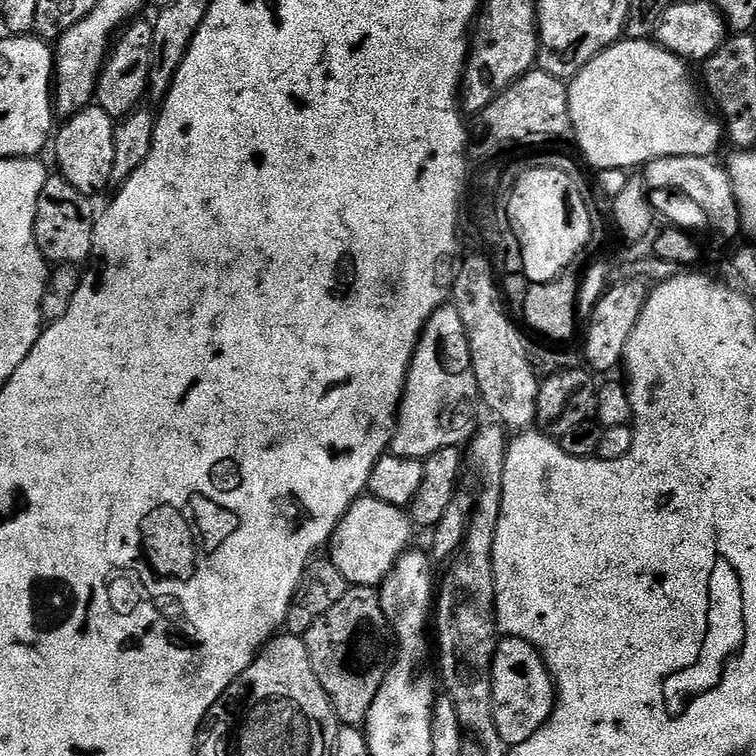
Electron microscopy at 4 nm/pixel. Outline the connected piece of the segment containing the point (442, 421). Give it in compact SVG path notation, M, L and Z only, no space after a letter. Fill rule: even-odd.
M445 302L426 322L420 340L416 343L412 365L408 368L408 381L404 383L399 419L392 433L391 455L426 461L443 447L463 445L474 431L472 411L475 410L476 404L478 406L478 393L475 374L472 372L471 348L466 327L462 324L461 315L458 314L454 304Z

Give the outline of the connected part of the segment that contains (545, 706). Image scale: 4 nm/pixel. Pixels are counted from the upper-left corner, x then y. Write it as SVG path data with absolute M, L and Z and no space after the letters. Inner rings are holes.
M513 636L497 643L492 659L492 701L498 734L509 746L526 742L551 718L556 706L556 685L537 648Z

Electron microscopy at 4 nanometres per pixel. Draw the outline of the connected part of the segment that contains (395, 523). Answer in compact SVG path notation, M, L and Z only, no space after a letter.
M365 494L348 507L340 519L330 541L330 559L352 586L379 586L384 583L388 572L404 552L409 551L412 540L413 521L403 508L395 508Z

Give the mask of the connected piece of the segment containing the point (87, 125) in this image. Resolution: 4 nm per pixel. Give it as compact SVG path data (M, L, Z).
M89 106L67 117L61 124L64 125L61 126L60 133L58 133L58 128L54 136L54 144L56 140L56 164L60 167L57 168L59 175L63 176L66 182L70 182L70 186L74 186L74 190L78 190L83 196L96 198L99 192L106 191L112 184L111 170L114 161L114 134L116 128L114 118L110 114L106 114L106 110L102 110L99 106Z

